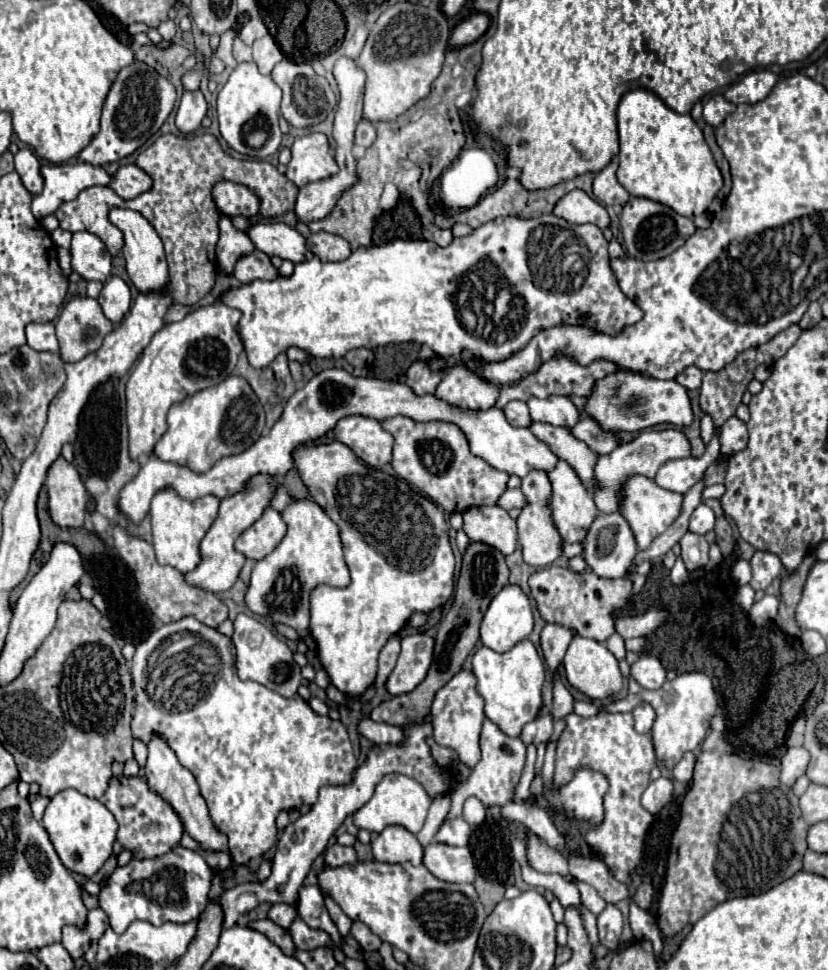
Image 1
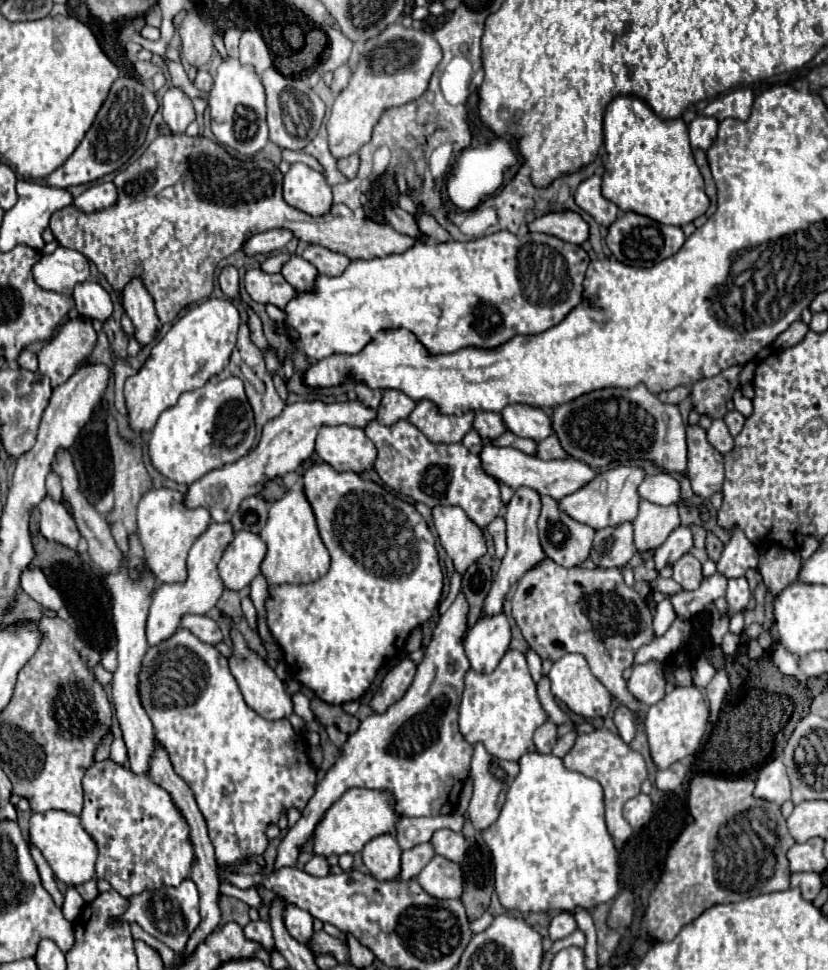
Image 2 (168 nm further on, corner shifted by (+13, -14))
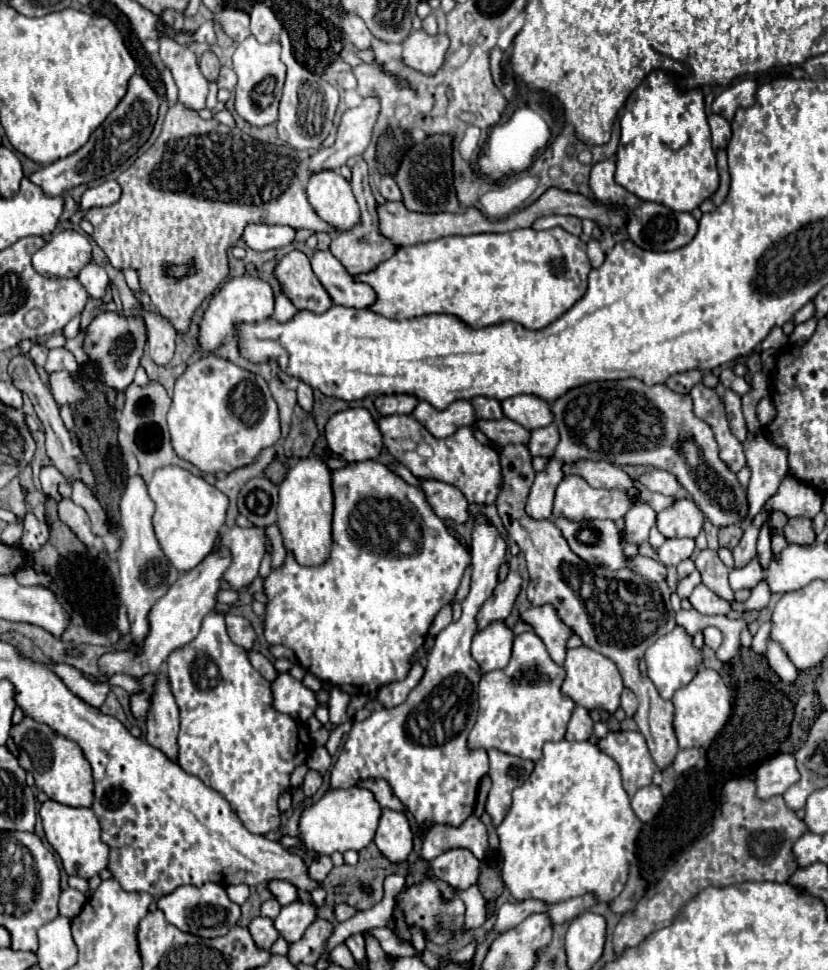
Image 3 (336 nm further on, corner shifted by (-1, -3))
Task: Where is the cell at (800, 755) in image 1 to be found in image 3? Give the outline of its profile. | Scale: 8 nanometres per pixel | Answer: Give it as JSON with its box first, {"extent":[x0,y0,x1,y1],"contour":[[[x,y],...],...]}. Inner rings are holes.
{"extent":[756,754,800,800],"contour":[[[780,754],[756,770],[756,796],[762,800],[784,794],[800,778],[792,754]]]}

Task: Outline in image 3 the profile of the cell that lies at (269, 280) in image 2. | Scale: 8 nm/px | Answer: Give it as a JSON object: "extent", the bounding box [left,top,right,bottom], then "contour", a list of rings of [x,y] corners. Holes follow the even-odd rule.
{"extent":[274,250,332,314],"contour":[[[294,250],[288,252],[274,268],[274,278],[278,280],[282,292],[298,310],[308,310],[322,314],[332,306],[328,292],[316,280],[310,260],[306,254]]]}

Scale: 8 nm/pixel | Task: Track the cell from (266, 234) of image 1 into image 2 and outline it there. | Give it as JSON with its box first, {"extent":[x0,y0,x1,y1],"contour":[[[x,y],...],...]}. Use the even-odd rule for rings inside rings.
{"extent":[282,255,318,293],"contour":[[[292,255],[288,265],[282,267],[282,275],[292,287],[296,287],[302,293],[302,291],[314,291],[314,279],[318,277],[318,271],[306,259]]]}

